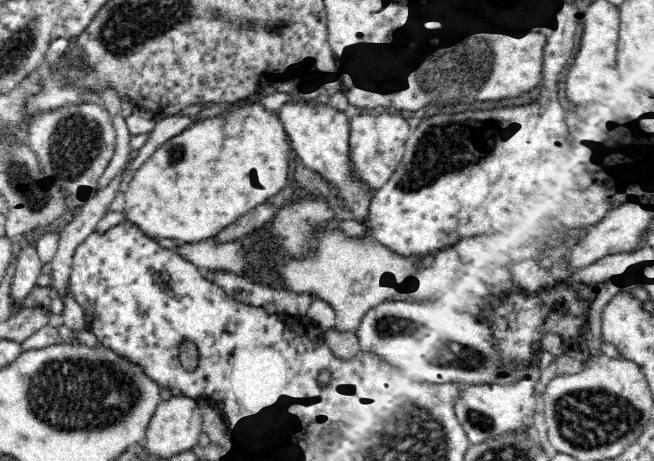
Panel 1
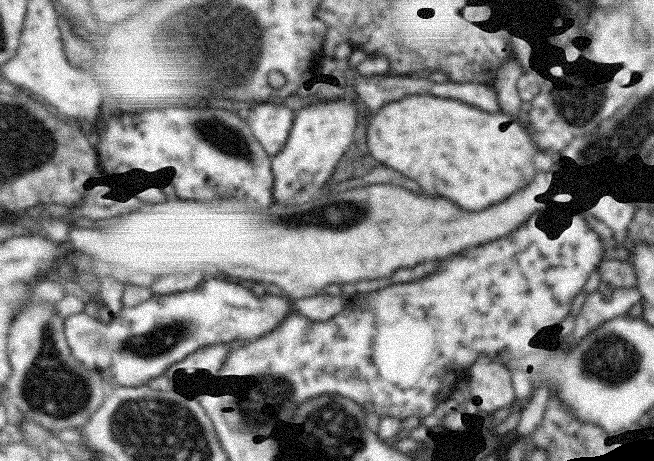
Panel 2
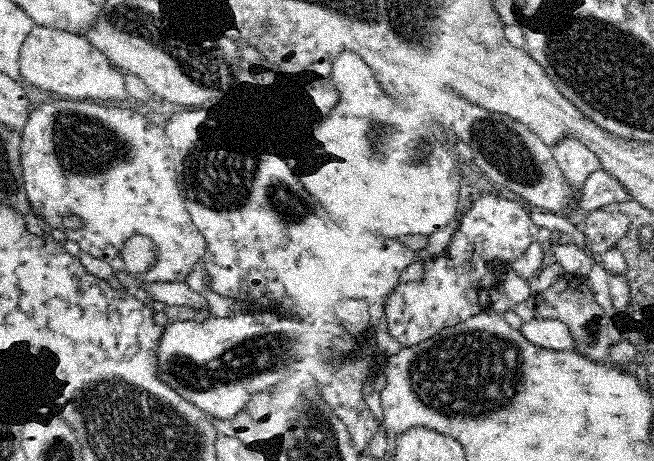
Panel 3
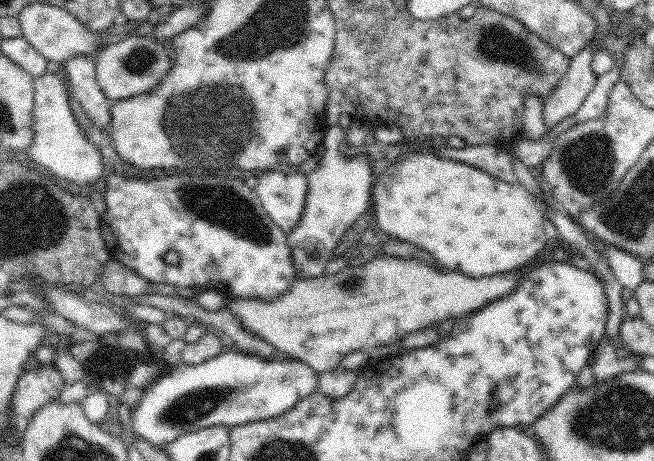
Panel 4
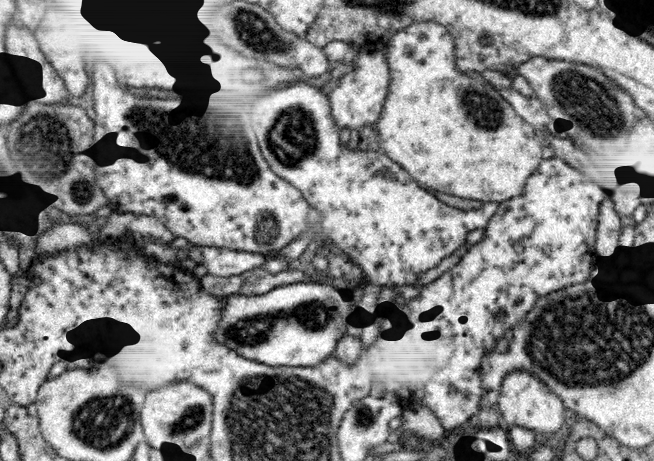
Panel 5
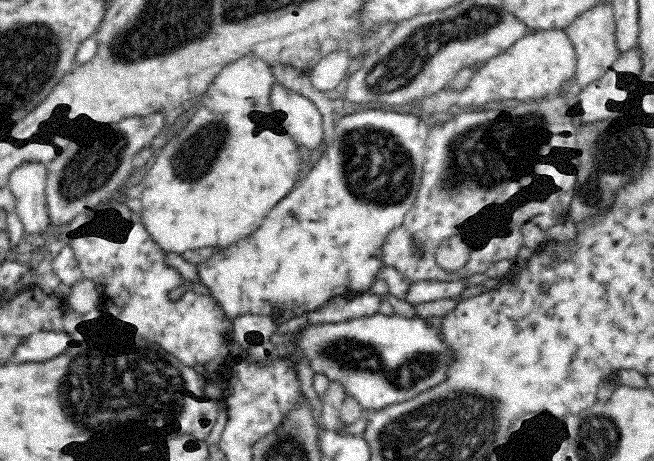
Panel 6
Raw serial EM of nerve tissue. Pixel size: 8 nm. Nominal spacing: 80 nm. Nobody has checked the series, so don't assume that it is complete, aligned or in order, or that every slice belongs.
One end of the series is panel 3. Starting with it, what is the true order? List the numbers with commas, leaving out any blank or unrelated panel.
3, 6, 5, 1, 4, 2

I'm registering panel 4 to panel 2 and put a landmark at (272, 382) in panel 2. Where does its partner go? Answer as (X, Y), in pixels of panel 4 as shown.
(288, 453)

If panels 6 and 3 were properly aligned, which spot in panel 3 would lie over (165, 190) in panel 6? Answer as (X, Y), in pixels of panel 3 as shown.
(436, 176)

